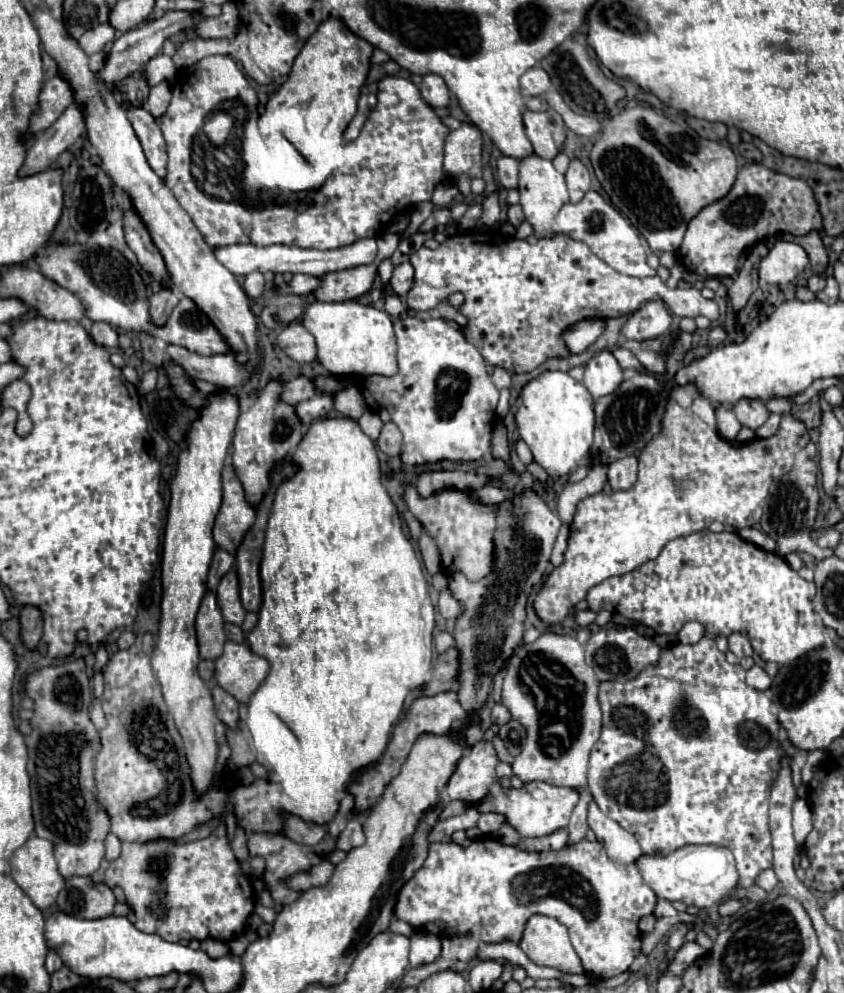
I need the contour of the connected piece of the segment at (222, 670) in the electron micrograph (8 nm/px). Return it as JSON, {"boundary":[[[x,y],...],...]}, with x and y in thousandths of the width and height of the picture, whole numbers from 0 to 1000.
{"boundary":[[[268,647],[265,659],[256,665],[256,687],[282,707],[291,709],[310,685],[318,681],[320,671],[310,661],[303,661],[294,649]]]}

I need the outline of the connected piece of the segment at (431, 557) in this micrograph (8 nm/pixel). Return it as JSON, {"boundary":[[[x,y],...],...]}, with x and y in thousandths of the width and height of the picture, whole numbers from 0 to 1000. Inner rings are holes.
{"boundary":[[[498,540],[495,550],[498,550],[498,558],[500,558],[507,578],[517,578],[521,574],[521,558],[519,558],[514,544],[509,540]]]}

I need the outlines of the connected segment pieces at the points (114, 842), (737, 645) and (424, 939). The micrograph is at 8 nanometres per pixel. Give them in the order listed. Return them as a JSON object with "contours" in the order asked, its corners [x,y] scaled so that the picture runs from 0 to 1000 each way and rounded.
{"contours":[[[[135,840],[126,842],[126,864],[128,866],[137,866],[142,862],[142,846]]],[[[865,638],[865,640],[863,640],[863,651],[865,651],[865,655],[867,655],[874,663],[891,661],[889,645],[886,645],[882,638]]],[[[493,939],[486,947],[488,947],[486,973],[509,971],[509,969],[514,969],[519,965],[519,961],[521,961],[521,945],[517,941]]]]}

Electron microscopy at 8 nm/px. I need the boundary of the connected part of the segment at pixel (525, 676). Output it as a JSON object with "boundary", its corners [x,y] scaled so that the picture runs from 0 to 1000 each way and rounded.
{"boundary":[[[645,636],[637,645],[621,649],[611,655],[604,663],[600,673],[600,683],[595,691],[595,707],[604,715],[607,723],[621,729],[623,733],[623,751],[607,767],[609,779],[621,788],[647,788],[656,792],[694,792],[694,775],[697,775],[697,761],[701,751],[711,743],[713,733],[713,717],[709,709],[709,691],[711,685],[706,683],[704,675],[692,665],[692,653],[680,640],[661,640],[654,636]]]}

